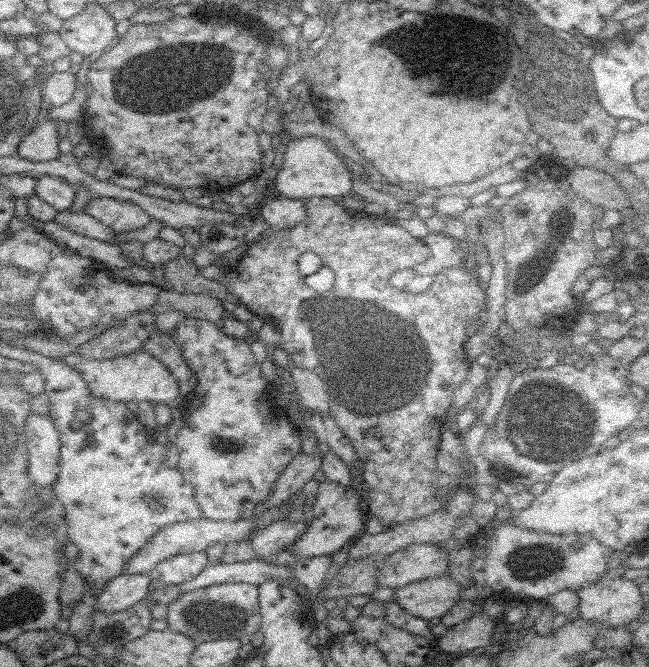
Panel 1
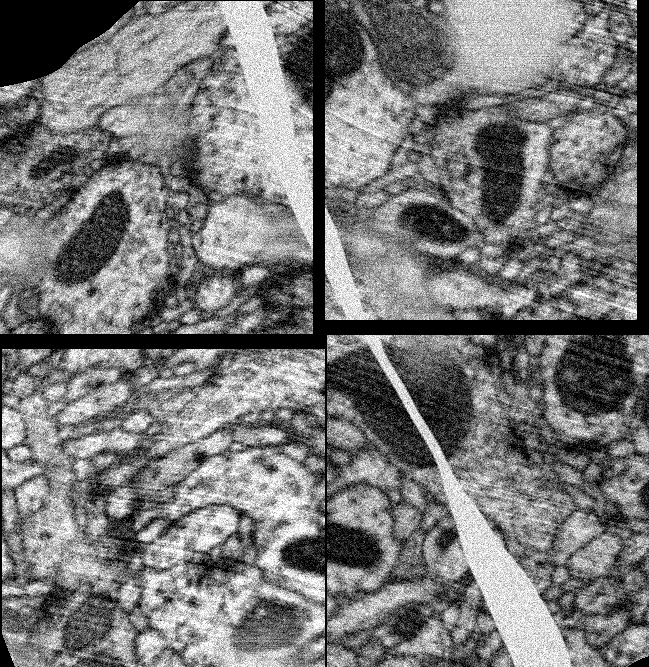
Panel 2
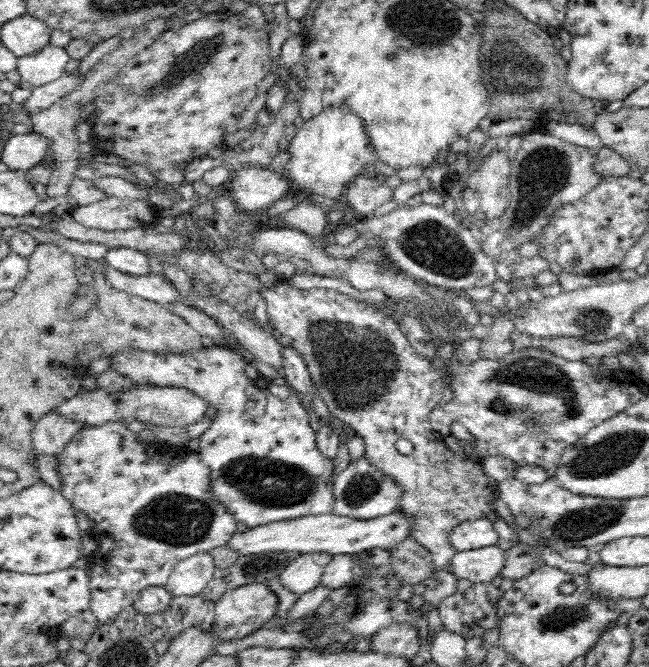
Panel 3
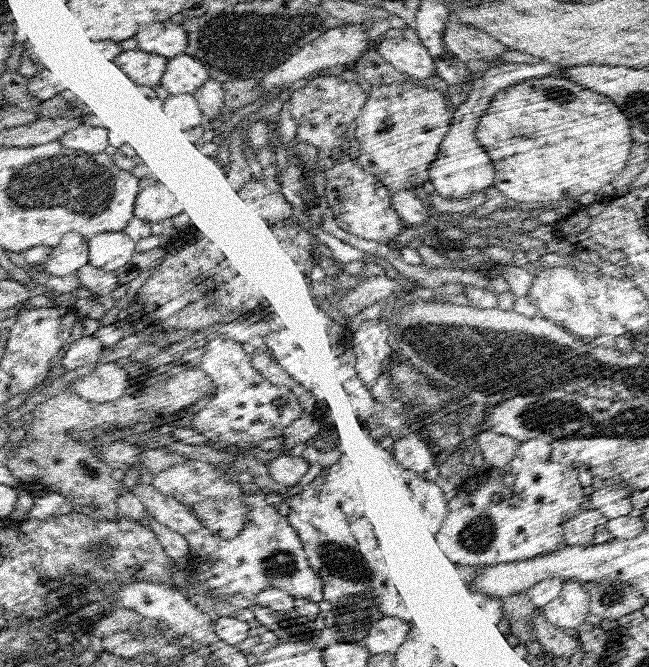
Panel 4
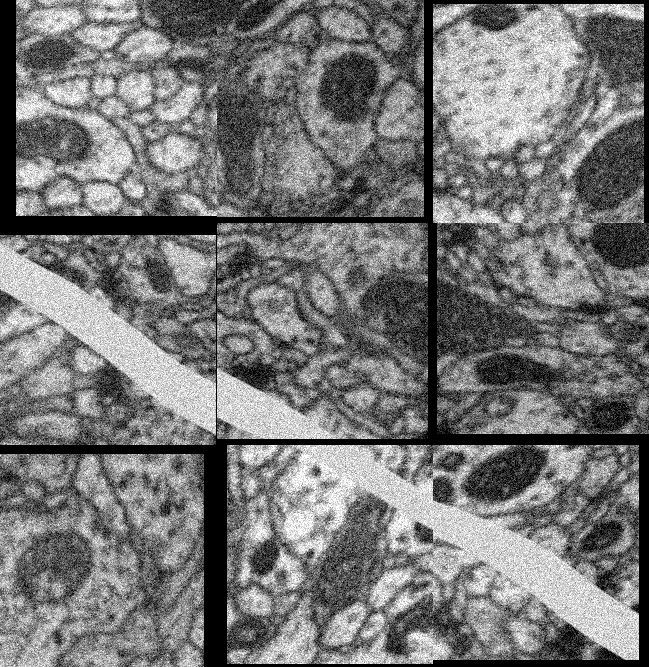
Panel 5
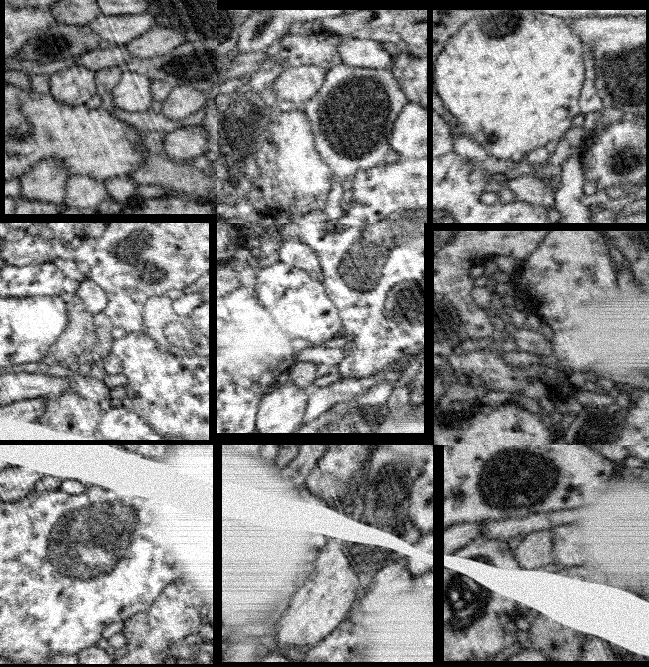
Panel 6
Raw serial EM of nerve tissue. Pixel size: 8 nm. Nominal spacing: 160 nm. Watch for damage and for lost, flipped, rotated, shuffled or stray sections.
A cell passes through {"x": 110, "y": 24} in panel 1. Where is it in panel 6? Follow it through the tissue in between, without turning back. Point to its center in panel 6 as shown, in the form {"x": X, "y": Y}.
{"x": 133, "y": 94}

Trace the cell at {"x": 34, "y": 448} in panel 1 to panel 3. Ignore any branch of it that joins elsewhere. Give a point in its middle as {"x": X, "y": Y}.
{"x": 31, "y": 533}

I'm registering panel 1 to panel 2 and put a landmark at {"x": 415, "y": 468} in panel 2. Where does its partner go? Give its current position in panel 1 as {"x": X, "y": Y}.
{"x": 345, "y": 418}

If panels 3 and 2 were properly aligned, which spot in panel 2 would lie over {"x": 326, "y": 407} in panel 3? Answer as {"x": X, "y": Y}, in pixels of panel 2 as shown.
{"x": 395, "y": 460}

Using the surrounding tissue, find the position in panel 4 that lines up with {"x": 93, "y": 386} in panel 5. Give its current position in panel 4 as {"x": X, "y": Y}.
{"x": 128, "y": 410}

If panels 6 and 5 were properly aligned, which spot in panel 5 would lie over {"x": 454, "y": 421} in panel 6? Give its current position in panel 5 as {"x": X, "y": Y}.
{"x": 462, "y": 417}

